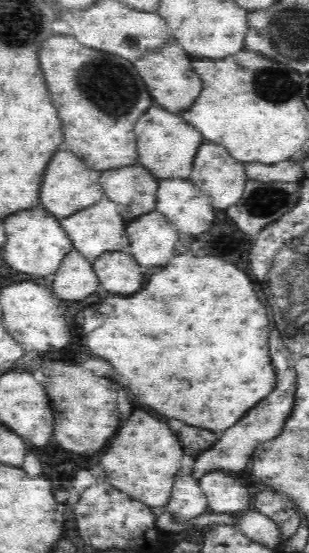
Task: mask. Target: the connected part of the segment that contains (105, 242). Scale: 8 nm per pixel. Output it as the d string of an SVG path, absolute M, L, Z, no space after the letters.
M104 197L97 204L59 219L59 225L74 244L75 251L78 251L86 260L93 262L102 257L104 253L128 252L130 236L127 233L126 220L122 217L119 209L117 204Z

